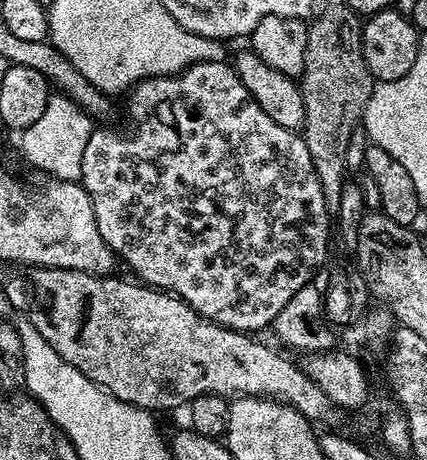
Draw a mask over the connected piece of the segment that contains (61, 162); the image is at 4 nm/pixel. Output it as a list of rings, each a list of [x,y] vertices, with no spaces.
[[[52,95],[42,116],[19,134],[20,149],[25,159],[34,168],[49,173],[49,178],[76,183],[82,175],[82,155],[86,152],[86,143],[90,143],[93,128],[93,120],[85,109],[79,109],[66,95]]]

